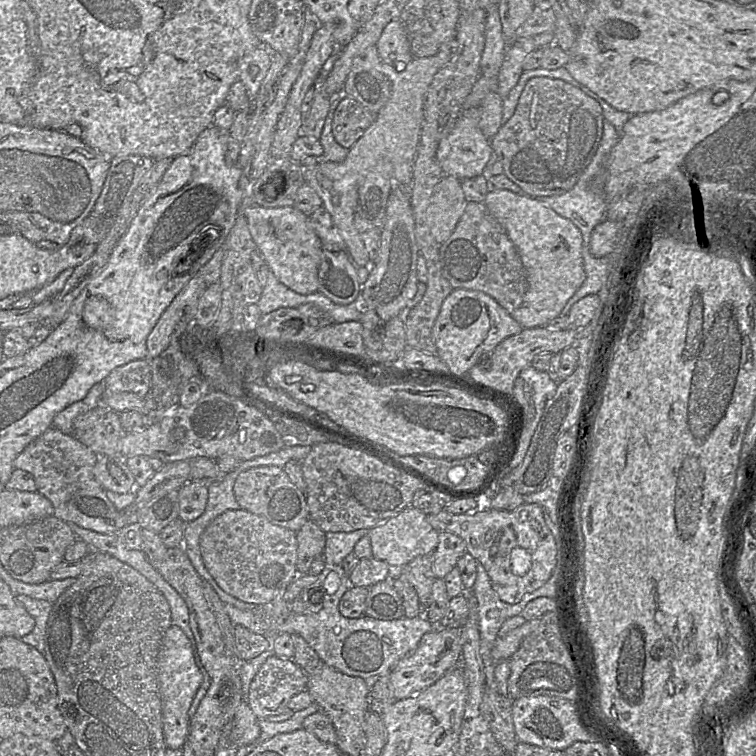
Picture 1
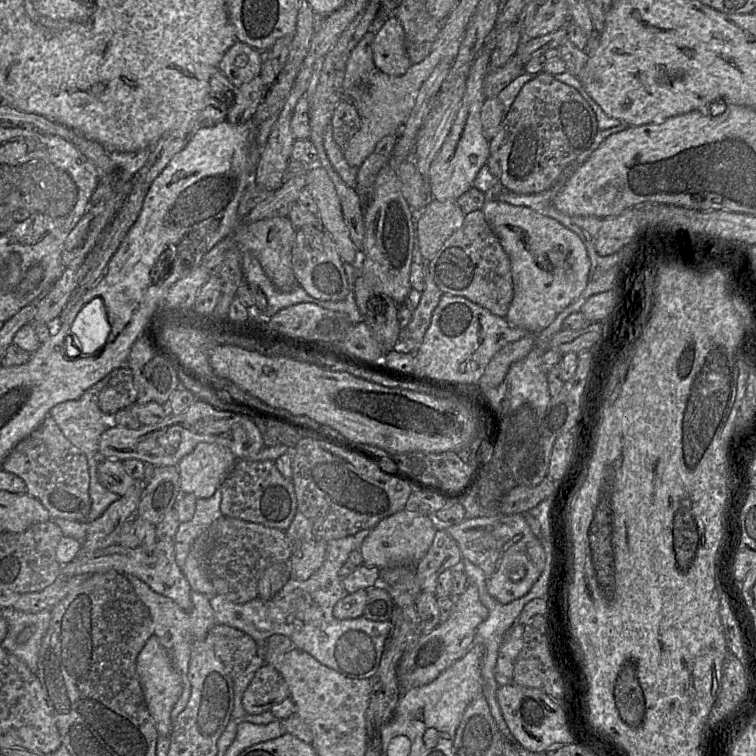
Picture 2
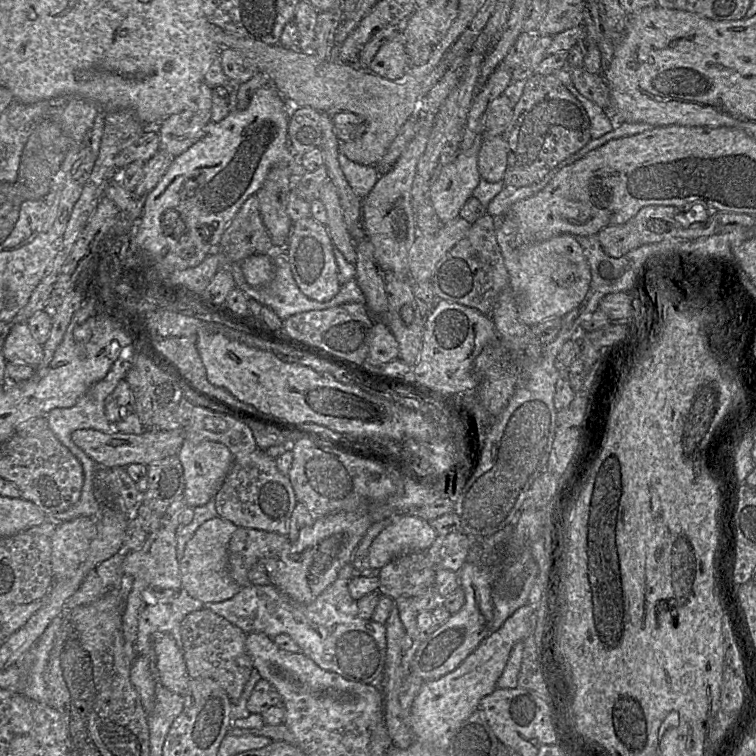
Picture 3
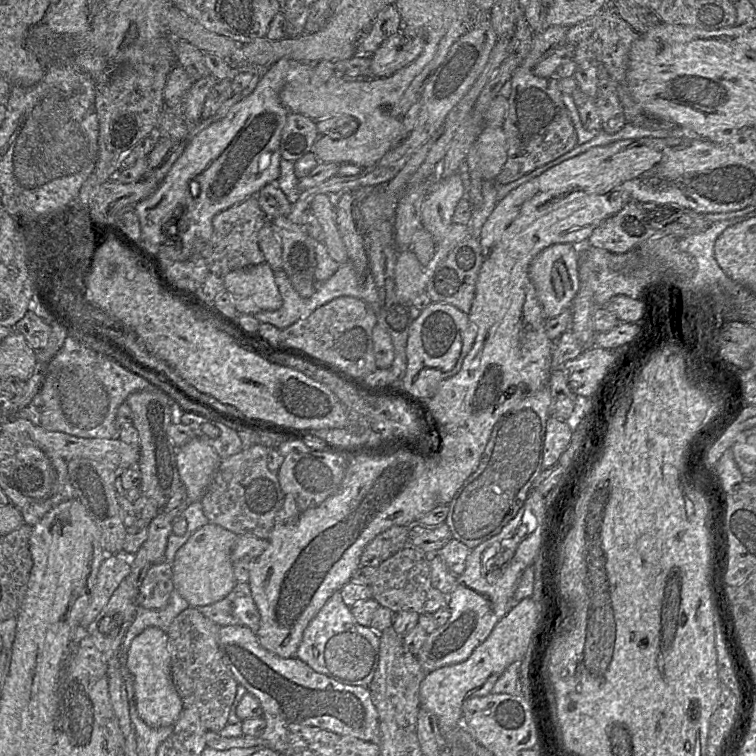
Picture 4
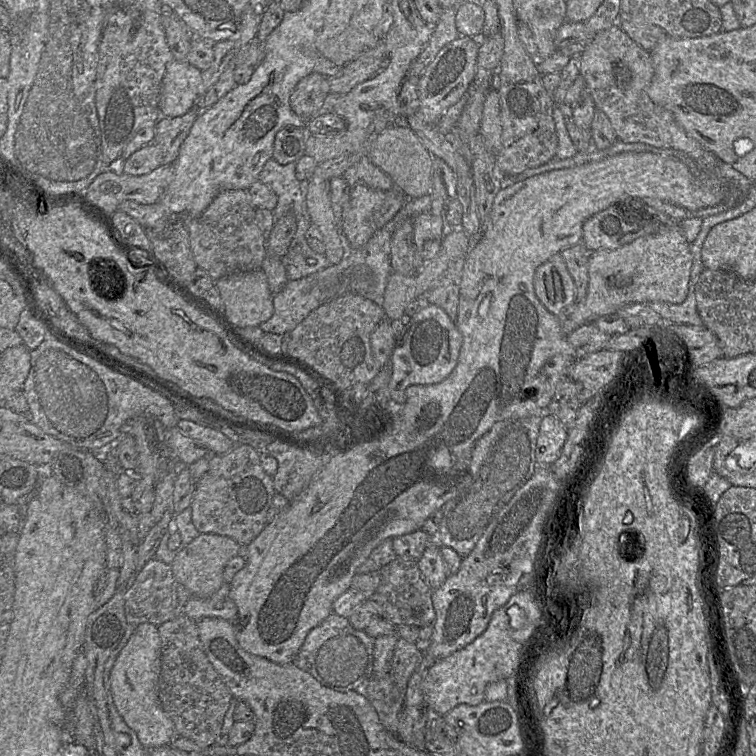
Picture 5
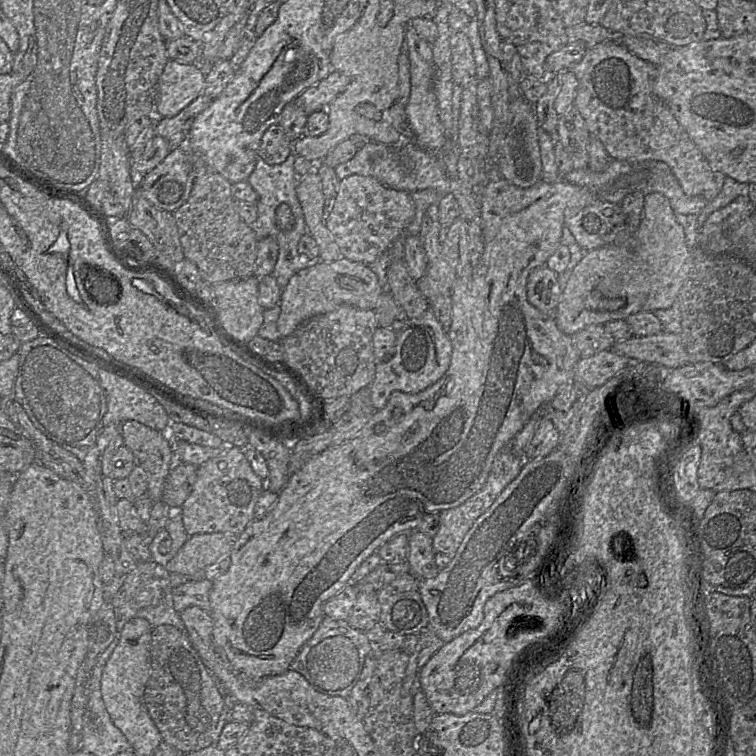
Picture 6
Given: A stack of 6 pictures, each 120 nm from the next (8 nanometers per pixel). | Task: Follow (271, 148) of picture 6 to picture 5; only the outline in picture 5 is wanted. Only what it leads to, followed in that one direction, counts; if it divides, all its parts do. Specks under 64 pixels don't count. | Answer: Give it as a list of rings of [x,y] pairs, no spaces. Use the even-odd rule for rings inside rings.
[[[284,125],[275,135],[272,159],[281,165],[297,162],[305,155],[308,136],[305,126]]]

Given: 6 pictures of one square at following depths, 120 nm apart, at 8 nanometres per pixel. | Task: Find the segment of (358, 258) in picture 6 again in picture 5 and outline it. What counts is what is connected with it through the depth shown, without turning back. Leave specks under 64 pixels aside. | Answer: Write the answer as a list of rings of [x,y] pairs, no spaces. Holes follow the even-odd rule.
[[[360,184],[351,187],[350,197],[343,206],[342,220],[339,224],[348,247],[358,249],[364,246],[378,230],[394,218],[404,204],[404,196],[395,191],[375,190]]]

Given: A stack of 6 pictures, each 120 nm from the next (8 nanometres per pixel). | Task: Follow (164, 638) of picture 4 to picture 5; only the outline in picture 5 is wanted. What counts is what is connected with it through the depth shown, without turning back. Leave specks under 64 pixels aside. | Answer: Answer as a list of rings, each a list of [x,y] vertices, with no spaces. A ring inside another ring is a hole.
[[[144,622],[136,626],[125,647],[119,653],[110,674],[113,700],[120,716],[147,748],[169,745],[175,738],[174,725],[159,701],[161,671],[161,641],[158,626]]]

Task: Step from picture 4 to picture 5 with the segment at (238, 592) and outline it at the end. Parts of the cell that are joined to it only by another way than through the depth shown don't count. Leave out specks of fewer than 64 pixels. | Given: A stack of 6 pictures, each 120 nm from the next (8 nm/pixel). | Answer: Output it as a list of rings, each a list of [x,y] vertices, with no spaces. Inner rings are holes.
[[[224,582],[210,597],[191,596],[183,607],[183,613],[194,621],[205,617],[218,617],[235,623],[237,622],[238,609],[230,598],[229,591],[230,583]]]

